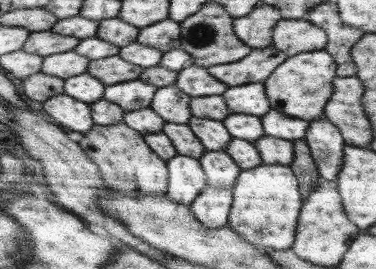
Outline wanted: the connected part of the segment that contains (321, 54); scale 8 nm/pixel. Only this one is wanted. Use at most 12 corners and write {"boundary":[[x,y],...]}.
{"boundary":[[328,51],[285,61],[269,101],[285,115],[323,118],[335,61]]}

